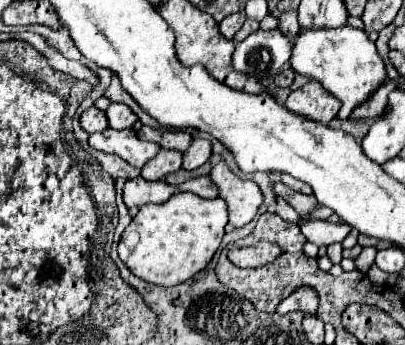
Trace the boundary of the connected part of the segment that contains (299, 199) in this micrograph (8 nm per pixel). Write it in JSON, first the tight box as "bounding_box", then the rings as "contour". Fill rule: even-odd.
{"bounding_box":[274,182,318,215],"contour":[[[282,182],[274,184],[274,192],[276,192],[276,196],[282,196],[300,215],[308,214],[318,207],[318,202],[313,194],[306,196],[306,194],[294,192],[292,188],[288,188]]]}

